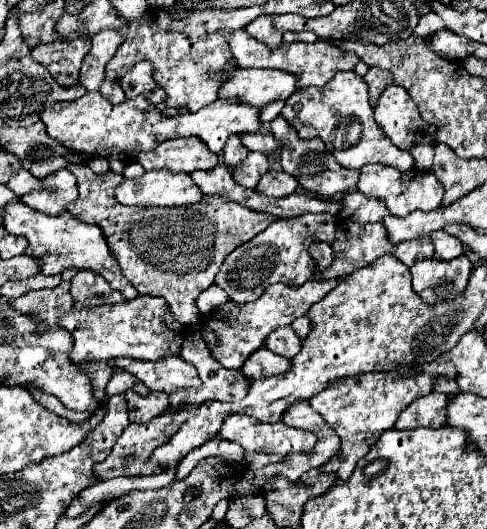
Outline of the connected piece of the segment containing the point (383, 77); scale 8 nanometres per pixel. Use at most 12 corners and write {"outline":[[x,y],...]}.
{"outline":[[369,68],[365,74],[371,106],[385,86],[393,84],[387,70]]}

